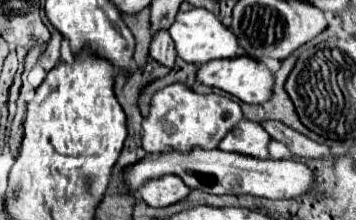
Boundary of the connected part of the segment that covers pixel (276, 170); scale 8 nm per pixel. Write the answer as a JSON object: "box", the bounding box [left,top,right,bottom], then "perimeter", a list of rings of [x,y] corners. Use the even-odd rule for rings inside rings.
{"box":[124,148,314,198],"perimeter":[[[218,148],[214,150],[192,150],[190,154],[178,154],[178,152],[166,152],[160,156],[146,156],[144,162],[138,162],[124,172],[126,188],[128,192],[138,190],[144,182],[176,174],[184,180],[188,188],[198,188],[210,194],[252,194],[262,198],[294,198],[298,194],[304,194],[310,190],[310,182],[314,182],[314,174],[308,166],[294,162],[294,160],[258,160],[258,158],[246,158],[244,154],[234,152],[222,152]]]}

